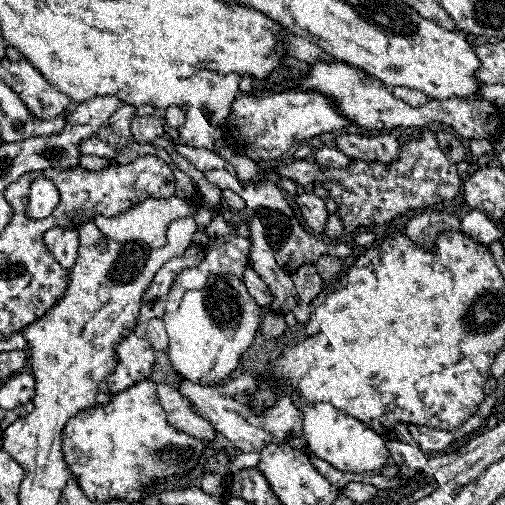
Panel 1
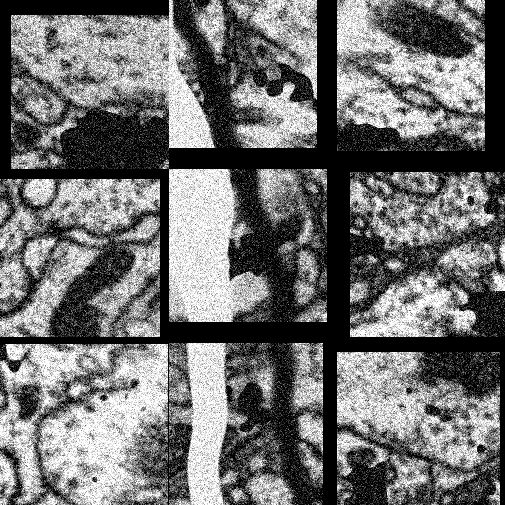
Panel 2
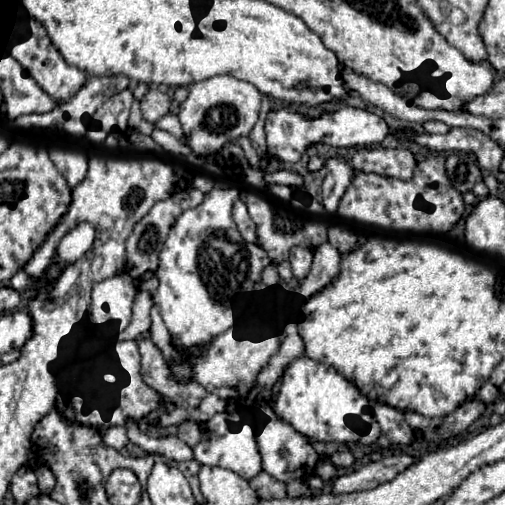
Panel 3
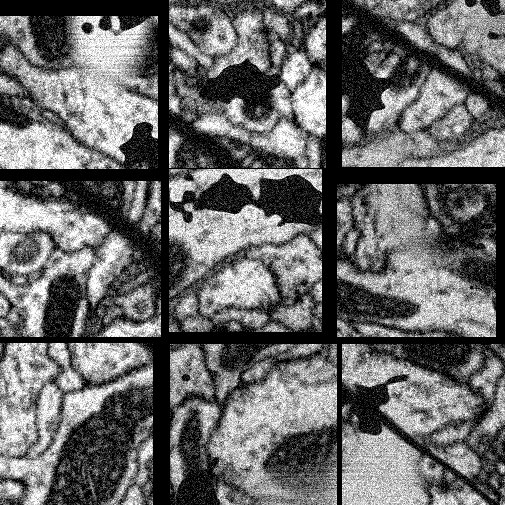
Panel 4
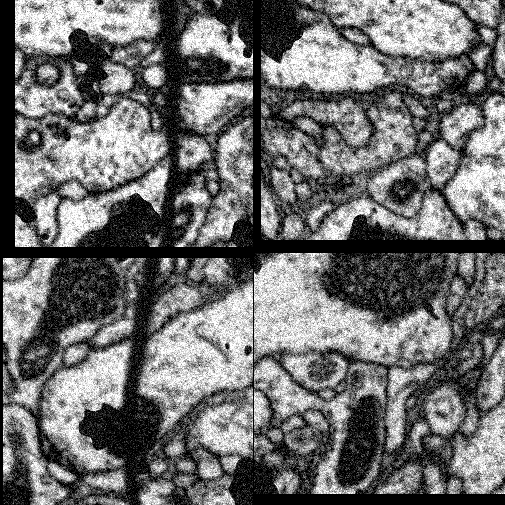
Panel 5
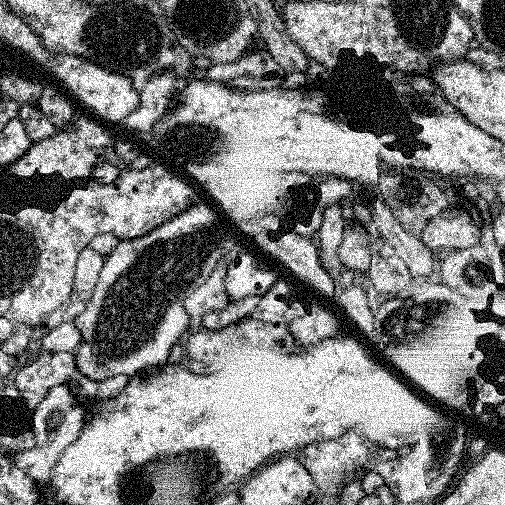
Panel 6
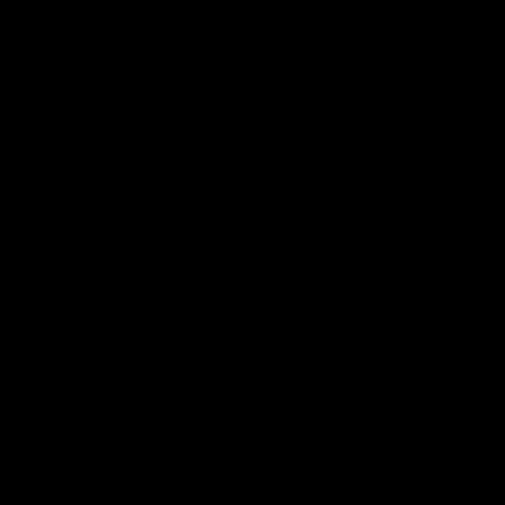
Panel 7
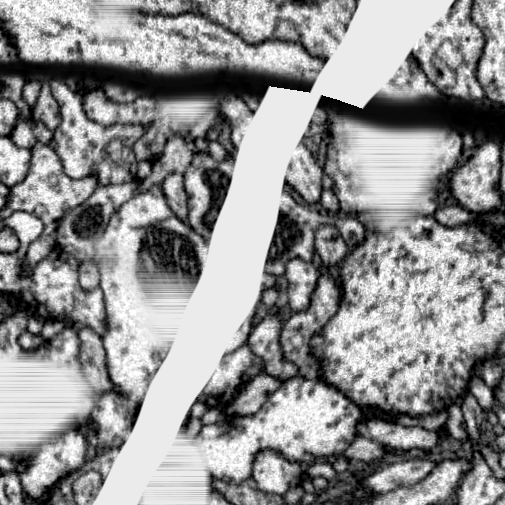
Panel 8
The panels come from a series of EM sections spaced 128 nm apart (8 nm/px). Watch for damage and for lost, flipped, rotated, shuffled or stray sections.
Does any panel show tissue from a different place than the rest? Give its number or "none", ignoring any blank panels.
none

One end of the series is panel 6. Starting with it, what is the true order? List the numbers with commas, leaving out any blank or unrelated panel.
6, 4, 5, 2, 1, 3, 8

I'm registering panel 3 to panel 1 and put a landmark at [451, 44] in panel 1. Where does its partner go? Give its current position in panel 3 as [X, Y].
[473, 75]

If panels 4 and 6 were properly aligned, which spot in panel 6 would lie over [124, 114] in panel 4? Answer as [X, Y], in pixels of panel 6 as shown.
[501, 92]

